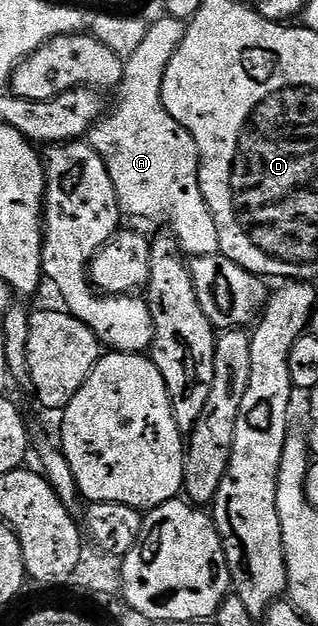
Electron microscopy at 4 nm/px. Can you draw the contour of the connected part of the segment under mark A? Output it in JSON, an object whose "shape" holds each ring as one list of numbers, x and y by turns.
{"shape":[[151,21,147,27,145,39,141,47,133,51,133,55,126,58,125,76,121,86,123,98,119,106,102,119,96,120,90,126,89,144,101,155,109,175,113,179,113,187,117,191,119,208,124,214,132,213,135,217,167,217,170,232,179,243,179,248,188,258,214,257,219,253,219,240,217,239,217,223,213,223,213,215,201,195,199,186,199,148,193,135,177,119,165,111,161,99,163,76,181,43,187,34,188,22]]}

